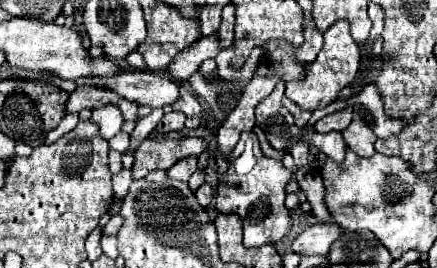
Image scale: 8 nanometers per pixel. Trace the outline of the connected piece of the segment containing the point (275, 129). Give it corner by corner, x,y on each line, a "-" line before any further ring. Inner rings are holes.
284,81
276,85
276,89
256,105
256,125
266,133
268,143
274,149
288,149
290,137
310,133
310,129
298,129
294,125
294,117
282,105
284,97

